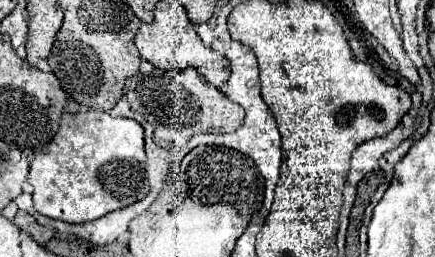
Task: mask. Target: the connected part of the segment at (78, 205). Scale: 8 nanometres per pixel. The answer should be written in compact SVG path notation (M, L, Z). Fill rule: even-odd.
M102 110L62 114L62 124L54 140L34 156L29 166L28 182L34 186L34 208L62 222L96 220L148 194L150 186L144 182L148 178L144 164L144 130L136 120L112 118Z

